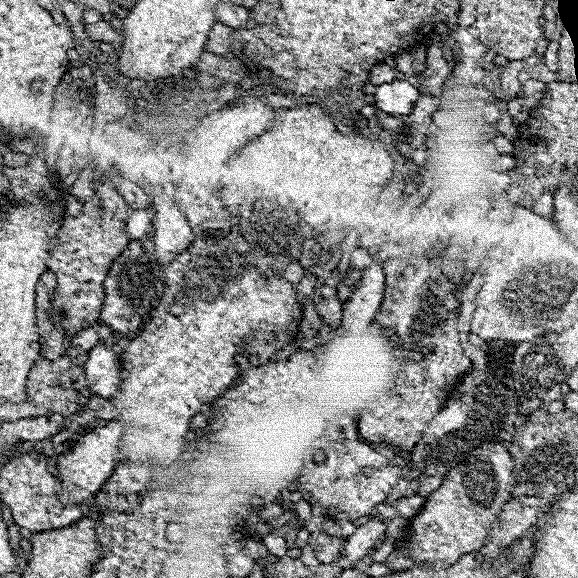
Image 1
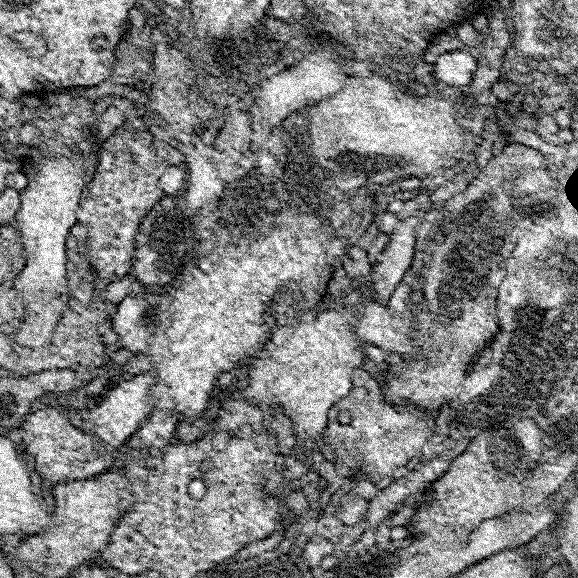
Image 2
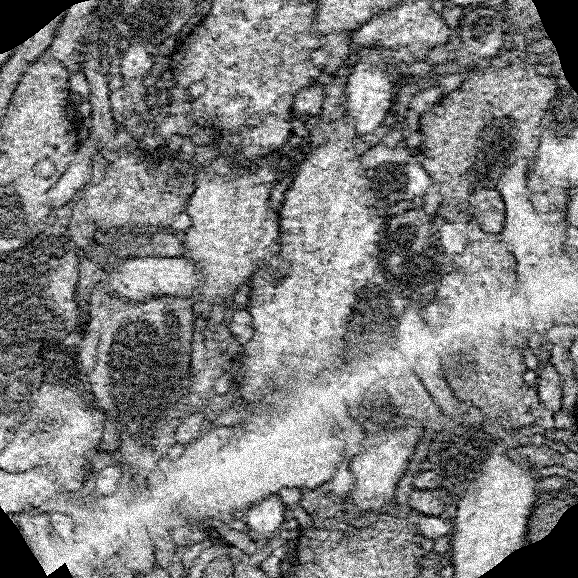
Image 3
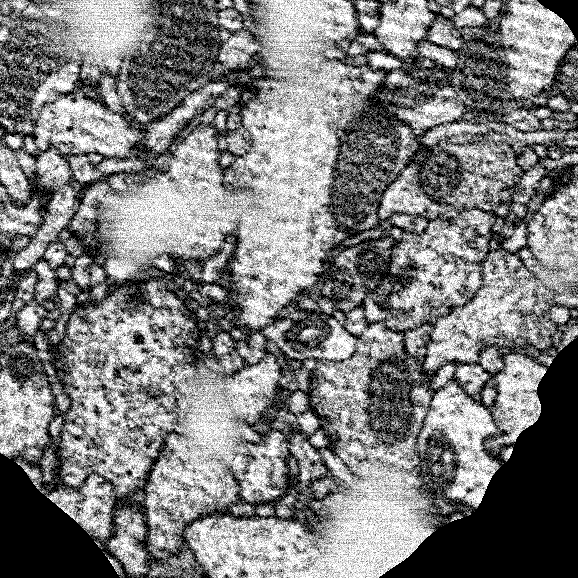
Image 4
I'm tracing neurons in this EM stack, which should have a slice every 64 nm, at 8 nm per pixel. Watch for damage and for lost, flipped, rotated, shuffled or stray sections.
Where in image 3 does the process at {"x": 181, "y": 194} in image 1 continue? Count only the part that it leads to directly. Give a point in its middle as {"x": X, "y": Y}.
{"x": 427, "y": 366}

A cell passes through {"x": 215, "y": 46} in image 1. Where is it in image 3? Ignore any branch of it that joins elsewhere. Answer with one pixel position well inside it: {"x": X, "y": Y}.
{"x": 428, "y": 502}

